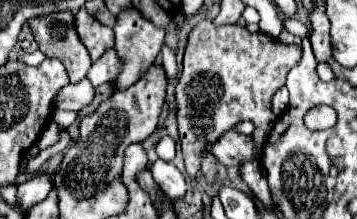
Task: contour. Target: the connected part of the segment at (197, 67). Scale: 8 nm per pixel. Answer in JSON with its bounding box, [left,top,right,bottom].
[176,20,302,178]

